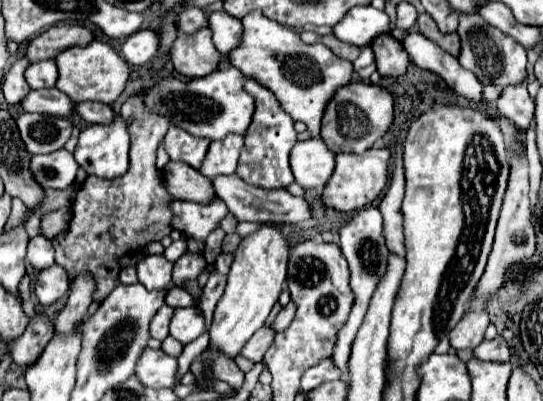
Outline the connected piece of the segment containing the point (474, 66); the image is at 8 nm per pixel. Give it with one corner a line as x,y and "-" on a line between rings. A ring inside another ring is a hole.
459,16
459,36
463,54
459,56
459,62
463,68
471,70
481,84
495,84
499,88
521,84
527,78
527,50
511,40
507,34
503,34
499,28
487,24
481,16

